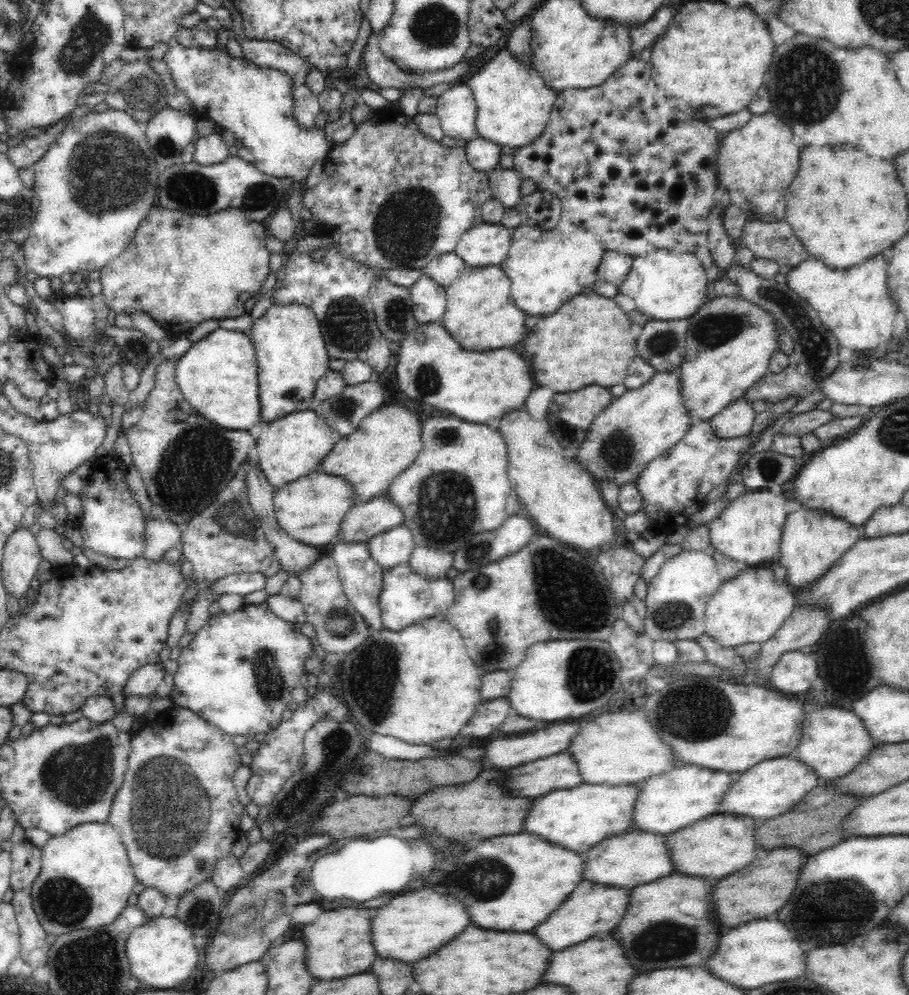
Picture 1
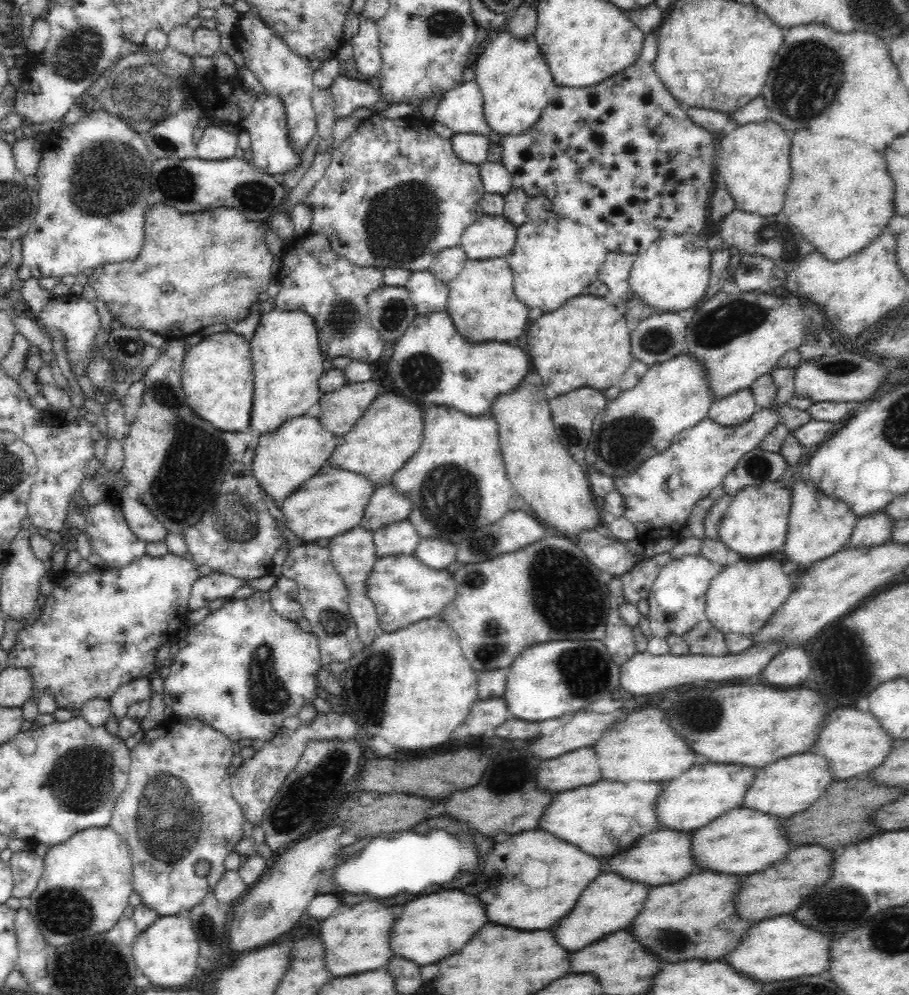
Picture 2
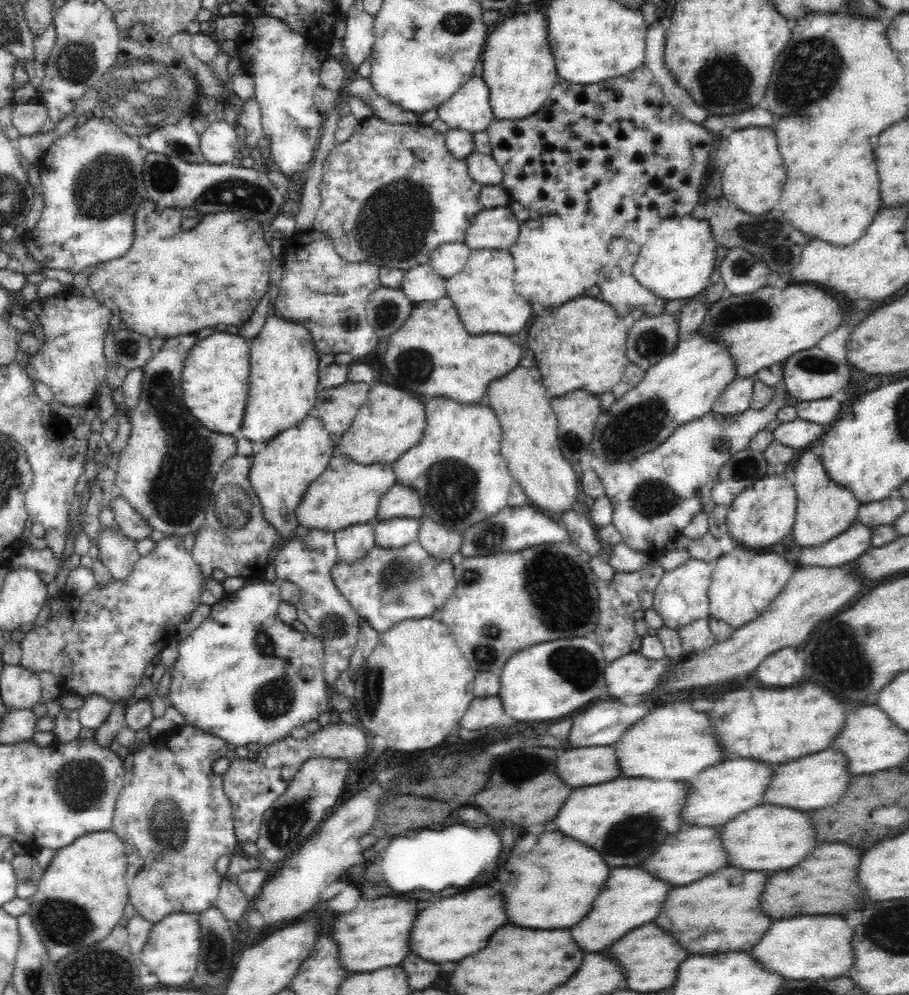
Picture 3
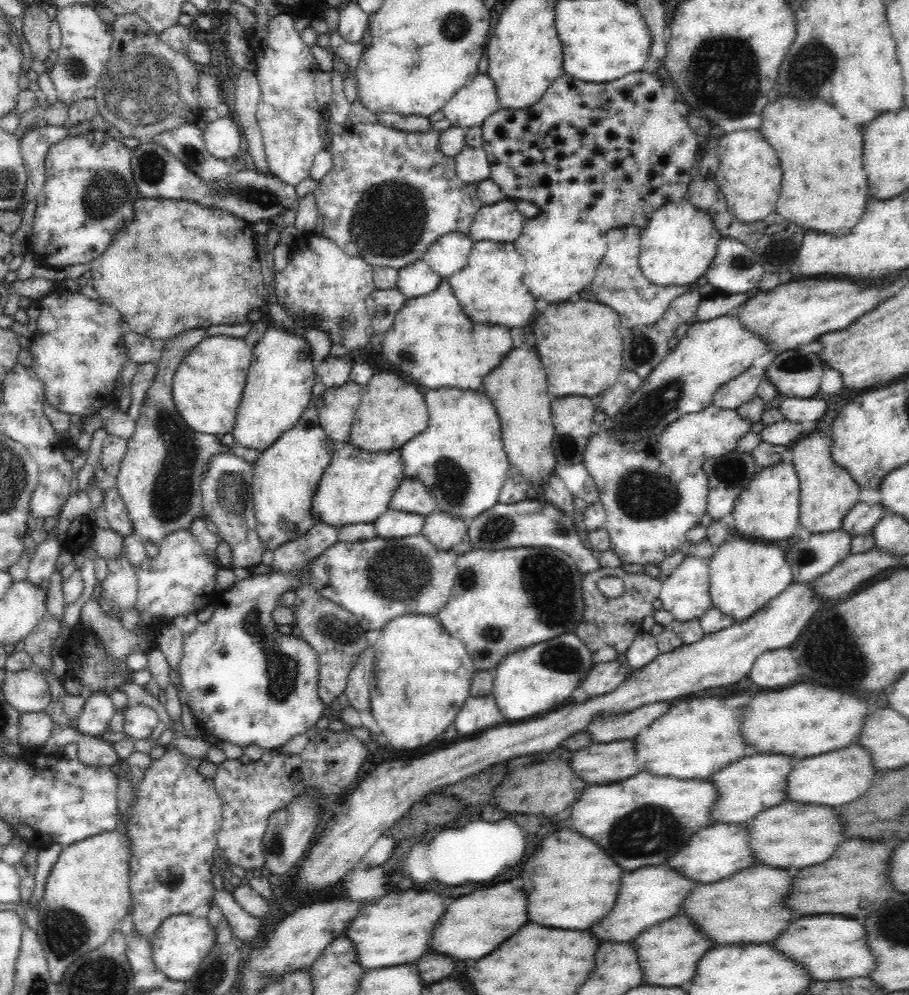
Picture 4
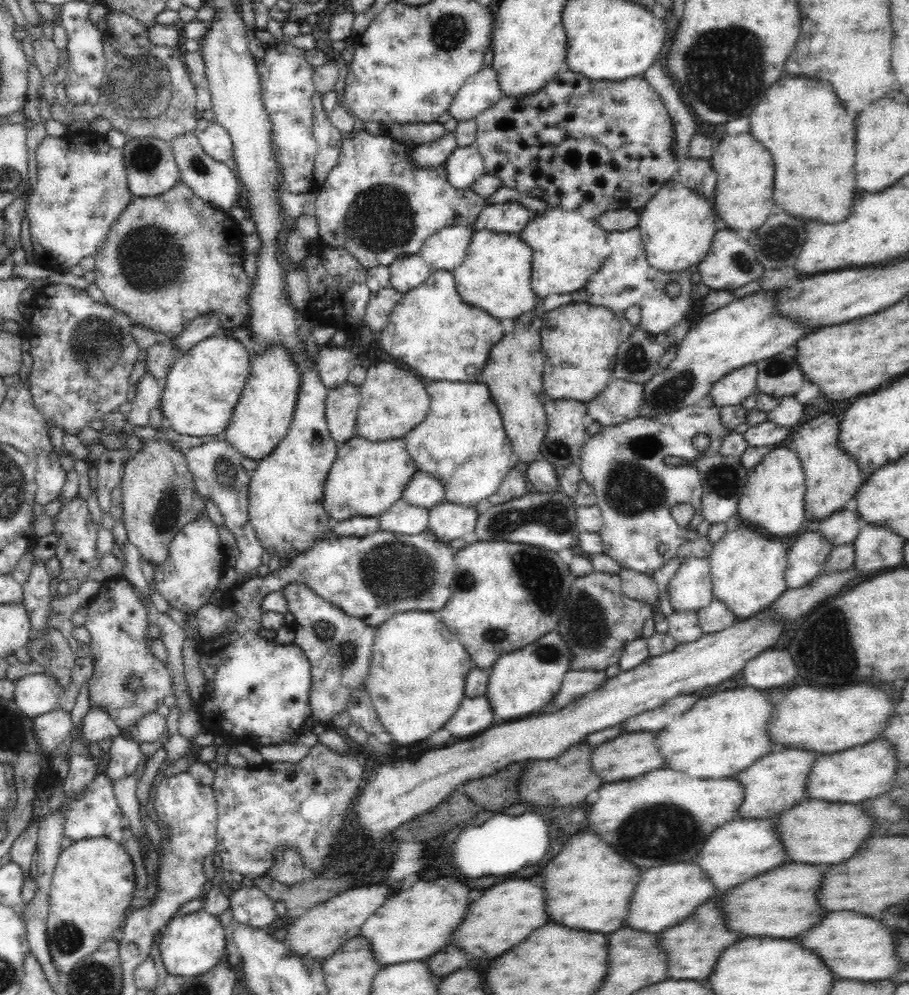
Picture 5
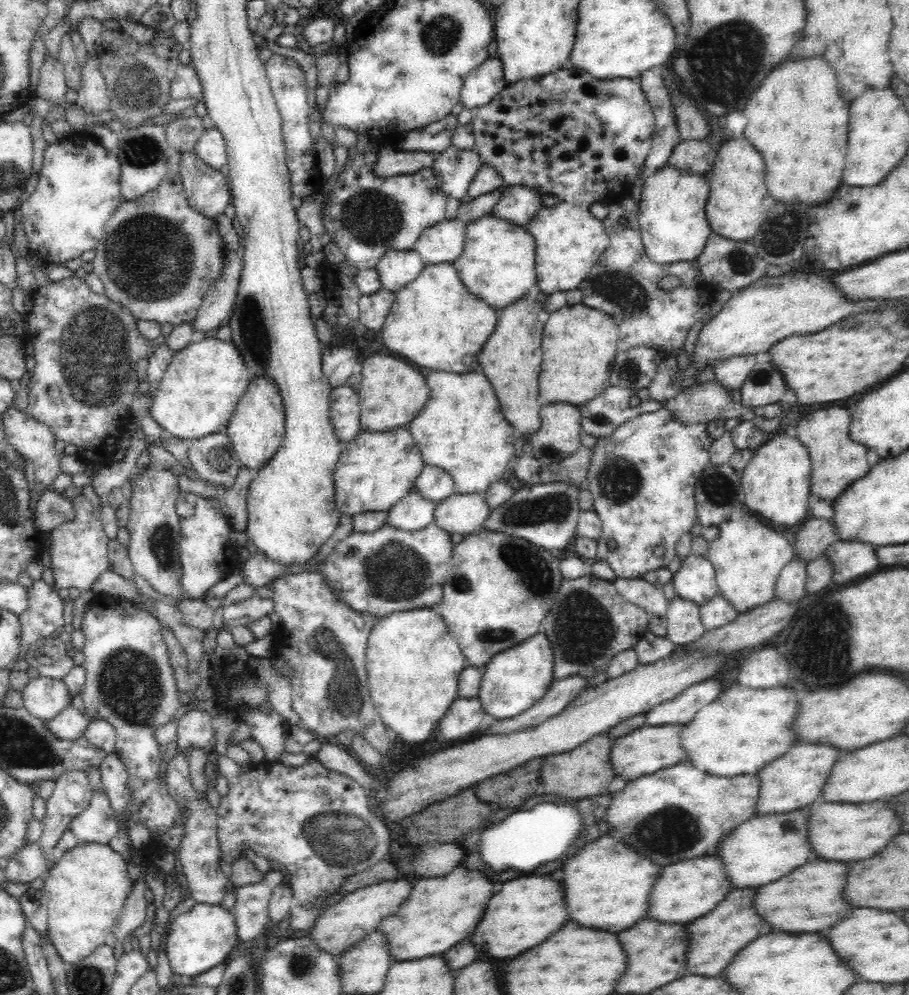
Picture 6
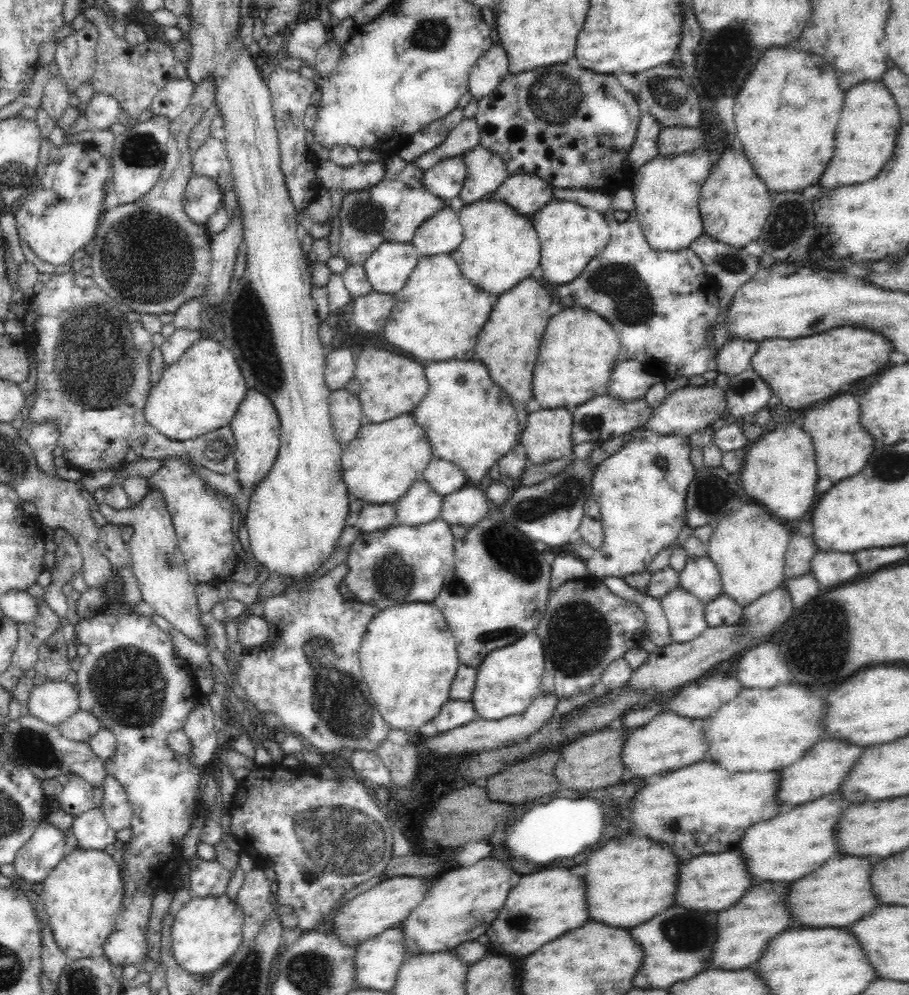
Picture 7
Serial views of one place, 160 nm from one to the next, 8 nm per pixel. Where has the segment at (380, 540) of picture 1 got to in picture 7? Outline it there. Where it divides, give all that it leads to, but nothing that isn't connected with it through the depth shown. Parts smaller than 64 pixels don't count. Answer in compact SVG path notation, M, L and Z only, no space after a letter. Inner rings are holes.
M422 479L414 482L396 504L397 524L419 526L441 517L443 497Z

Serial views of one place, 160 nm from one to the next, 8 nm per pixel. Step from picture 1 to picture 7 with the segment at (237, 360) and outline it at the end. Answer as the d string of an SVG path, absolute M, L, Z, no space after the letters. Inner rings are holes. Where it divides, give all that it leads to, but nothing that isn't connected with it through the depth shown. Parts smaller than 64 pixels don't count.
M206 335L194 342L180 357L178 362L168 365L160 378L152 384L144 406L144 416L149 424L154 426L160 434L170 440L183 441L195 439L207 432L230 425L232 418L244 400L249 387L244 382L238 361L225 344L218 344L217 338Z

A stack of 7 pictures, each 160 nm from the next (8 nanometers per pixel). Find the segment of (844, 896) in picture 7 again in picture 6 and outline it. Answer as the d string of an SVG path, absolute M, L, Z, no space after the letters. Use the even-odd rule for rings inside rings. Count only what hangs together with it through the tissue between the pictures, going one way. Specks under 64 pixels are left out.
M812 860L800 870L770 882L768 886L758 888L756 894L756 910L759 915L770 924L771 932L820 932L842 918L846 918L852 906L842 896L846 886L848 868L844 862L830 862L830 860Z

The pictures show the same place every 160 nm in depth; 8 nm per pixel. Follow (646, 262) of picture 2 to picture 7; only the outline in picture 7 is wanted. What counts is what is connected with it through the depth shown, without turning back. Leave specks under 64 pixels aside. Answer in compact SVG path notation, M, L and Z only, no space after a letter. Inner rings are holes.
M704 147L672 156L656 154L646 160L632 178L632 194L641 229L654 250L682 250L688 248L696 236L704 235L698 206L700 190L712 170L712 154Z

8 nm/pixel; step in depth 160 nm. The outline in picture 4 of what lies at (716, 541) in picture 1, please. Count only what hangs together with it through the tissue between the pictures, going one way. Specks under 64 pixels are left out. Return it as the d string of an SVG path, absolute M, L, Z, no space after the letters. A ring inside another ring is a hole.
M780 460L772 466L758 468L752 481L736 500L732 516L739 536L758 540L786 540L790 538L800 521L800 479L793 462Z

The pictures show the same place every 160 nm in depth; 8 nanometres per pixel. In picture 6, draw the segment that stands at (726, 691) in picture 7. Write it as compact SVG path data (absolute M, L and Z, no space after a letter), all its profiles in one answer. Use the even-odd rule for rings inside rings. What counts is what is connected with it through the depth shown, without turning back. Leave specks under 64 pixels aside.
M710 678L688 686L676 698L653 706L646 711L647 724L652 726L688 724L702 706L714 702L721 692L722 684L718 680L710 680Z

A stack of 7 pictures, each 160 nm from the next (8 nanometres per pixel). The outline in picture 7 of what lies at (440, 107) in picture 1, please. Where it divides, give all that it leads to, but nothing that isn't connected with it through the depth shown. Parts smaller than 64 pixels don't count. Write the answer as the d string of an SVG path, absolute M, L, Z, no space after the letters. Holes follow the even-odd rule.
M500 42L494 43L487 52L480 55L480 58L476 60L476 65L472 66L468 91L473 98L480 100L498 87L508 74L508 55Z

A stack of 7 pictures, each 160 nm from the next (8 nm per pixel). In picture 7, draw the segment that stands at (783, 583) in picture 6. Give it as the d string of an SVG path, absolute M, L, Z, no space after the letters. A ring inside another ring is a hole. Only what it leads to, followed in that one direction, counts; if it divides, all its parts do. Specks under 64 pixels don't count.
M779 585L743 607L738 629L746 631L750 635L750 639L754 640L756 644L762 634L772 632L793 611L788 589Z

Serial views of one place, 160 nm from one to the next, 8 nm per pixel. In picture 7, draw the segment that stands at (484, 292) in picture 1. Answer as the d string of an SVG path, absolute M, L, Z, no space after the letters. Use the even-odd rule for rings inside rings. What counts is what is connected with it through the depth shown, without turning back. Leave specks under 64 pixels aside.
M490 193L490 197L487 199L480 198L476 202L472 202L472 204L464 204L455 213L464 229L464 238L456 246L456 250L452 250L451 255L469 282L489 292L494 299L499 294L502 294L504 290L508 290L519 281L522 281L523 278L532 276L534 268L541 261L541 244L529 215L520 214L507 202L495 198L495 193Z

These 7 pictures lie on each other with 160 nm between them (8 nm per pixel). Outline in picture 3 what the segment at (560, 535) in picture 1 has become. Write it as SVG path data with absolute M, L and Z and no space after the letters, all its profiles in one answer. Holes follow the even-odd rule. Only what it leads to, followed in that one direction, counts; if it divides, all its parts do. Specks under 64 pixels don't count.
M520 362L512 372L508 372L504 378L496 378L488 385L485 394L485 402L490 405L498 417L501 432L501 453L507 462L509 473L513 481L524 488L526 497L536 509L548 516L557 517L560 513L571 510L576 504L576 495L579 494L579 473L570 461L564 458L557 441L557 418L551 400L546 396L546 388L540 384L542 376L538 368L526 370Z

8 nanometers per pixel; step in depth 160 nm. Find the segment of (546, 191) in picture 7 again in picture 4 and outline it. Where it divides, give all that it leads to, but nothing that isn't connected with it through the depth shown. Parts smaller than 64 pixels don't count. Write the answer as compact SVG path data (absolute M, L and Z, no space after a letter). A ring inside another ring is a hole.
M504 198L491 205L483 205L475 214L468 233L474 242L513 242L522 234L523 226L524 216L516 209L516 202Z

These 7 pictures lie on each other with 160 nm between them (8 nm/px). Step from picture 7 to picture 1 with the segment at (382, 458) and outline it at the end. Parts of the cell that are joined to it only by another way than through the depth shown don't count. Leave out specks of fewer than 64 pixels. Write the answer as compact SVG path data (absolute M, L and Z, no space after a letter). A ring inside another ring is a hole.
M312 471L274 494L274 509L280 527L301 545L330 546L340 533L346 514L356 504L356 491L348 480L335 474Z

